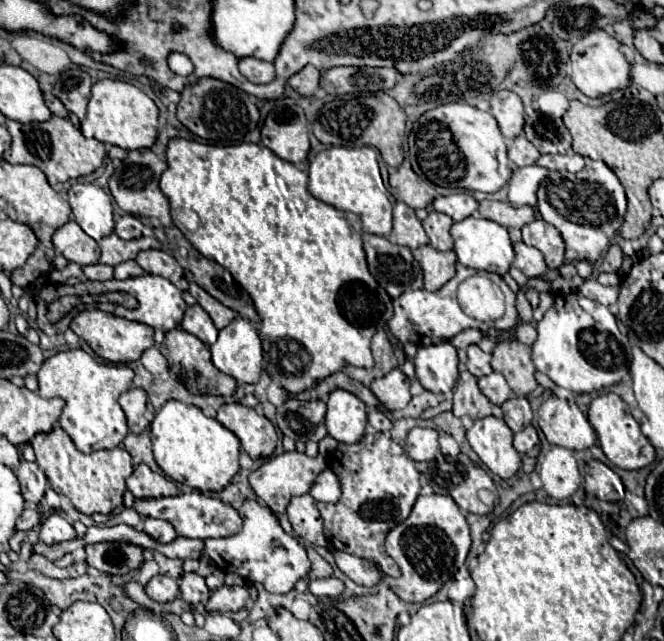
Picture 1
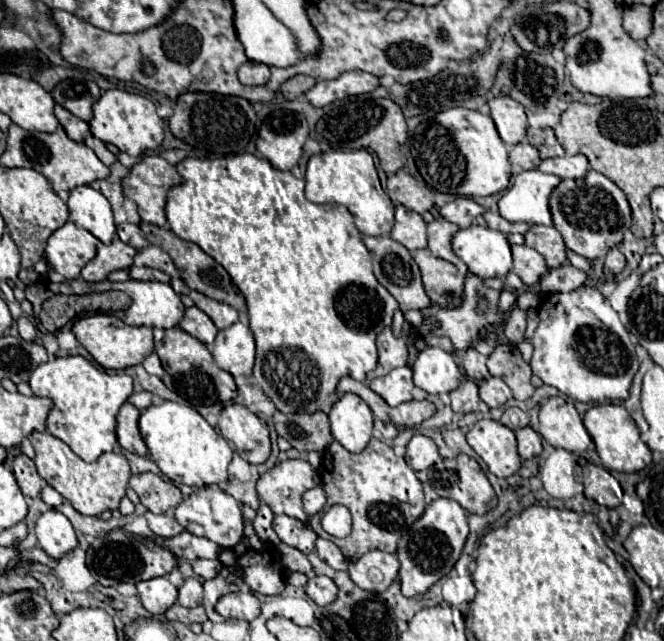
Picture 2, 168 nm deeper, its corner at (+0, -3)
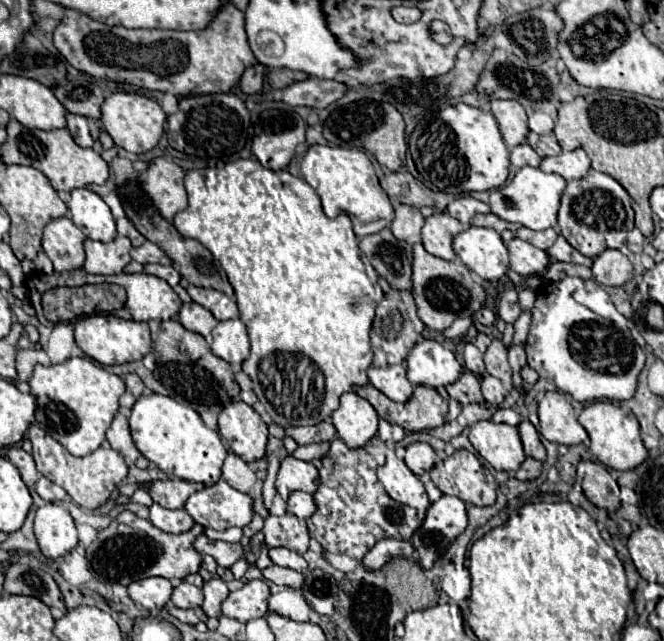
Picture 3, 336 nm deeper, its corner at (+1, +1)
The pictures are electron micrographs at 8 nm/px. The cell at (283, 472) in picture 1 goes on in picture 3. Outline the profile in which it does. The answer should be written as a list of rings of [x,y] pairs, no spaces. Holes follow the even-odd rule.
[[[287,456],[285,460],[281,460],[281,468],[279,468],[275,486],[277,486],[277,492],[285,500],[295,490],[313,494],[319,488],[319,472],[311,462],[303,462],[293,456]]]

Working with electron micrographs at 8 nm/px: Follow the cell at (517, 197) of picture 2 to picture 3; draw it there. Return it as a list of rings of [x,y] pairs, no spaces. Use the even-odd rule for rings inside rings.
[[[525,166],[515,174],[515,178],[509,184],[491,192],[489,206],[491,206],[491,212],[495,216],[499,216],[501,220],[519,222],[531,230],[555,228],[557,226],[559,200],[561,200],[565,186],[567,186],[567,182],[559,174],[545,174],[539,168]]]

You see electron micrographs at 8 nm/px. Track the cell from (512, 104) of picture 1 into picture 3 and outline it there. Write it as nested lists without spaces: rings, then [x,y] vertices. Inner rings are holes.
[[[493,100],[491,112],[499,122],[499,130],[509,148],[519,146],[527,138],[527,114],[517,100]]]

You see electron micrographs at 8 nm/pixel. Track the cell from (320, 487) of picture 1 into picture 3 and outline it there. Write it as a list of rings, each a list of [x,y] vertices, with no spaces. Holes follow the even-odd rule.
[[[295,492],[289,496],[287,500],[287,512],[289,514],[295,514],[297,518],[309,518],[313,512],[315,512],[315,502],[313,502],[313,496],[311,494],[303,494],[303,492]]]

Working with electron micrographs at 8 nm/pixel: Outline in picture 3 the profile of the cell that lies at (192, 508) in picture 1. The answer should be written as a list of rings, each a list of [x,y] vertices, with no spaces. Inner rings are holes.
[[[219,480],[217,484],[195,492],[187,500],[185,510],[205,528],[245,528],[253,518],[253,500],[247,494],[231,488],[225,480]]]

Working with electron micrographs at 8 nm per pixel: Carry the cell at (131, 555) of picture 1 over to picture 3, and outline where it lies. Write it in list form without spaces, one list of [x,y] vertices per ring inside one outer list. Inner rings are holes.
[[[125,510],[121,512],[87,548],[87,560],[91,564],[93,576],[99,582],[119,582],[123,586],[143,580],[149,576],[161,576],[167,580],[183,580],[189,574],[195,574],[203,560],[201,554],[193,548],[197,536],[203,534],[203,526],[195,524],[189,532],[183,534],[167,534],[155,528],[149,520],[139,518],[137,514]]]

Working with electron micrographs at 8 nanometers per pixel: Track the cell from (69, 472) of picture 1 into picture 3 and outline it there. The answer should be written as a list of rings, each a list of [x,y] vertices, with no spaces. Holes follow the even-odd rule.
[[[37,424],[29,426],[27,438],[33,444],[33,458],[35,458],[37,470],[45,478],[49,478],[53,484],[61,486],[85,510],[93,512],[99,506],[103,506],[109,500],[111,492],[117,488],[117,484],[123,482],[127,476],[127,464],[123,462],[123,456],[117,450],[111,450],[109,446],[101,446],[85,458],[75,458],[57,440],[45,434]]]

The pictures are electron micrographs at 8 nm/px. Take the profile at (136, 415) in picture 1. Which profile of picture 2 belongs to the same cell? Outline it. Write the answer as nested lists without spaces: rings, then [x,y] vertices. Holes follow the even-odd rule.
[[[124,402],[118,416],[116,416],[118,444],[130,452],[136,452],[140,456],[148,456],[148,448],[140,436],[138,418],[140,418],[140,410],[136,406],[132,406],[130,402]]]

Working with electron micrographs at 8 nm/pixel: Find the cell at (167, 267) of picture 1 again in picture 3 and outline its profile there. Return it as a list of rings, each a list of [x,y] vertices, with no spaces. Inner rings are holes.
[[[147,240],[143,246],[133,248],[133,250],[131,250],[131,258],[137,260],[137,262],[141,262],[141,264],[151,264],[151,262],[171,264],[171,260],[165,256],[165,252],[163,252],[157,244],[153,244],[153,242],[149,242],[149,240]]]

